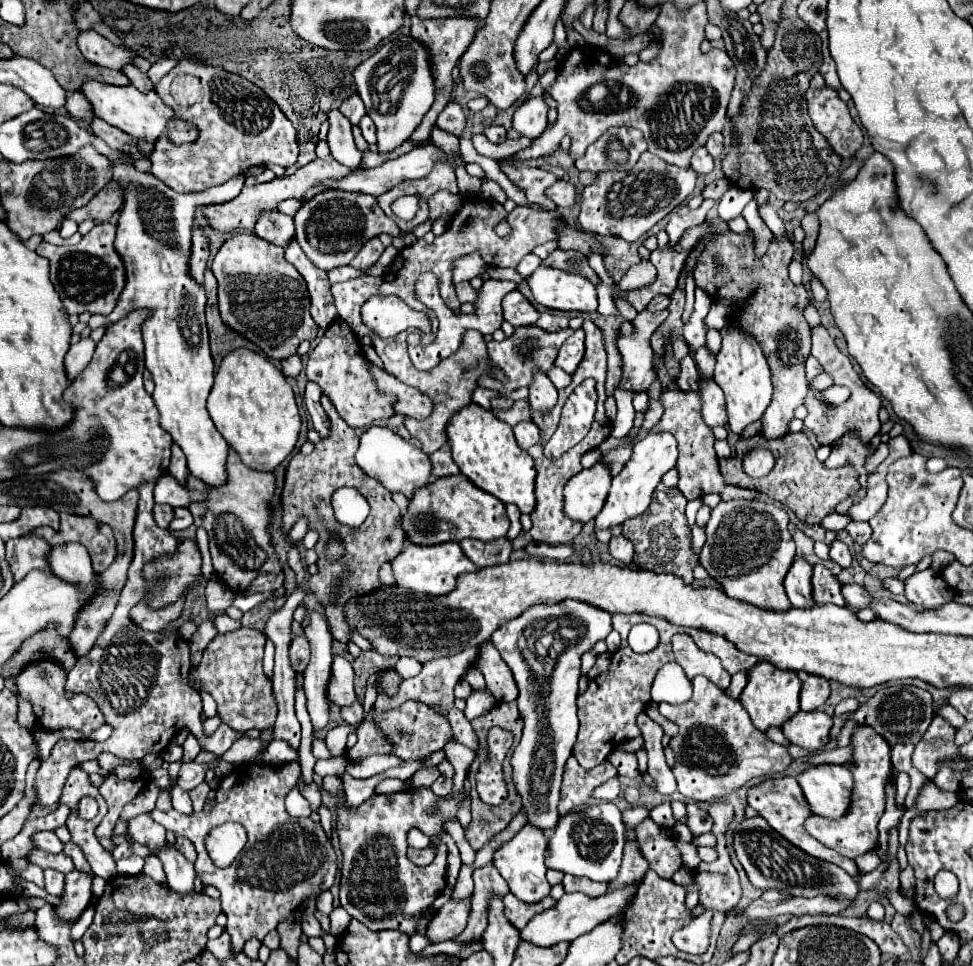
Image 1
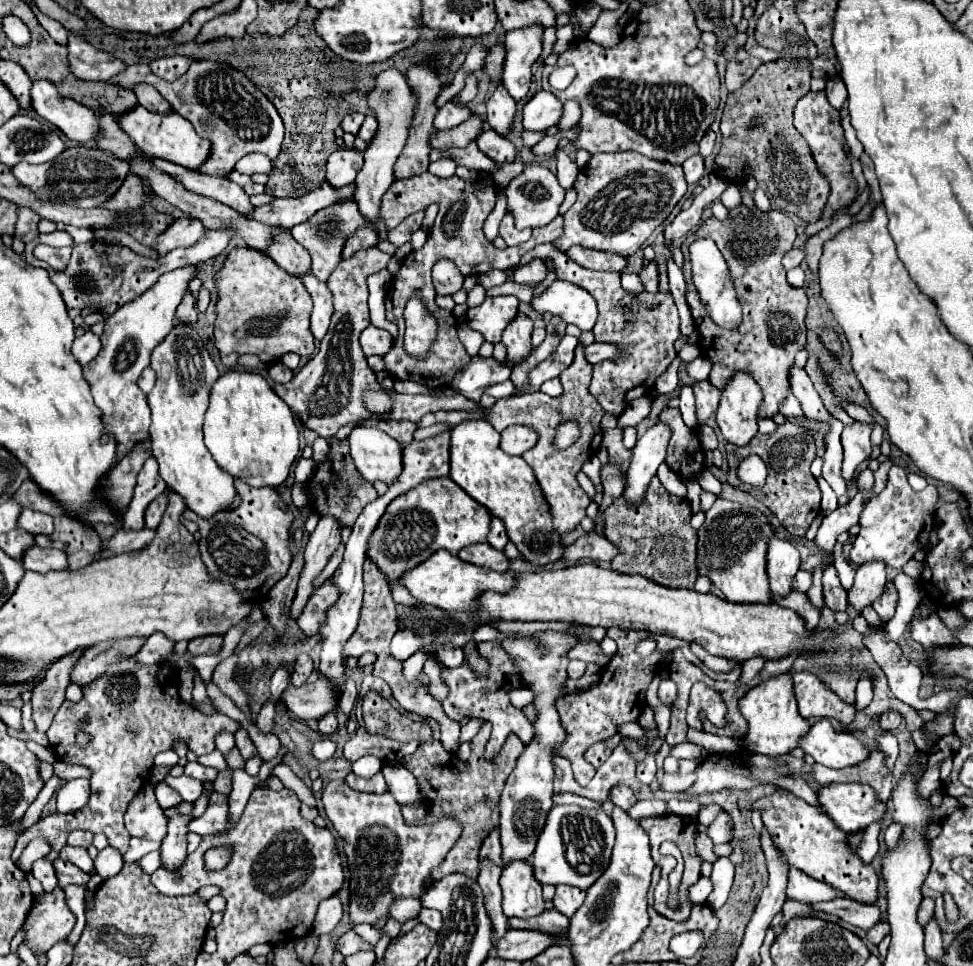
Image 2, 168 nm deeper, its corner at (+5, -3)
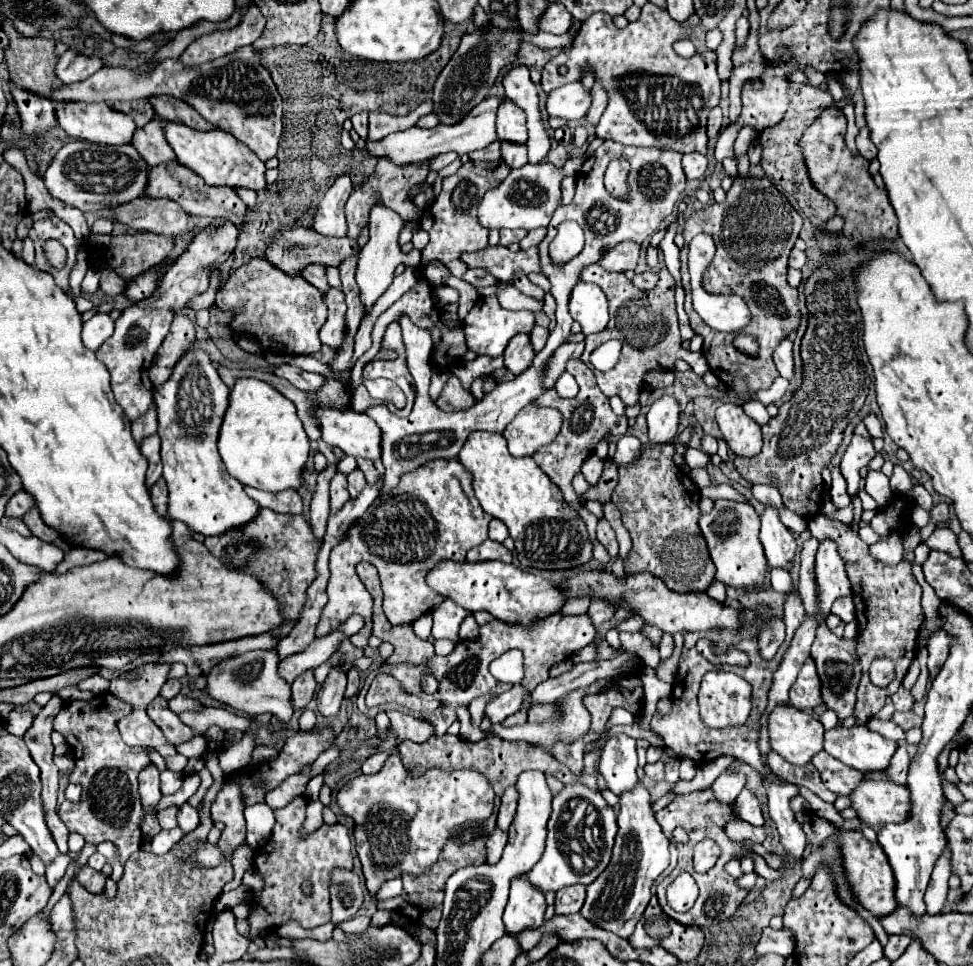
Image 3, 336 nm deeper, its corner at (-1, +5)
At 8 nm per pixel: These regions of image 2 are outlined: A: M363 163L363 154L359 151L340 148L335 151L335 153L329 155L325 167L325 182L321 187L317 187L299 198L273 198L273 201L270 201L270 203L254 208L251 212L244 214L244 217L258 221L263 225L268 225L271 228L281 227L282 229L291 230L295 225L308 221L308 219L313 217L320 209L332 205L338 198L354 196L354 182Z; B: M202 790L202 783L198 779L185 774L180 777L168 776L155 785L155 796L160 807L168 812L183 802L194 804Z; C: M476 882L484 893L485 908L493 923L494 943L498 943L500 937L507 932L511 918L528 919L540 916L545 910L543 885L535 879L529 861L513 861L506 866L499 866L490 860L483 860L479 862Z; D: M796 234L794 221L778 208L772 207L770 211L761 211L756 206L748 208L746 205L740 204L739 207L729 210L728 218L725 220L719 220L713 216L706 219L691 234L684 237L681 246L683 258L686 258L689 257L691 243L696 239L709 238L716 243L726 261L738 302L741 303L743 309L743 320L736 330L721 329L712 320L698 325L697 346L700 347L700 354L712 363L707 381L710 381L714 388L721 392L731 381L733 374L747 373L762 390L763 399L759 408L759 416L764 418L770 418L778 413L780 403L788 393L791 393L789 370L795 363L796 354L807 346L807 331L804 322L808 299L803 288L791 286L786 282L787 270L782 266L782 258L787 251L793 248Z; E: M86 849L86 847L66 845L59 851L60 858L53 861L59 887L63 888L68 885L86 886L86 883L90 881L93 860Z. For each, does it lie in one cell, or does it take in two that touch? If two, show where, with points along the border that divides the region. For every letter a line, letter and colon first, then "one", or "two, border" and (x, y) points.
A: two, border (325, 182), (336, 188), (353, 183)
B: two, border (164, 780), (179, 794), (183, 801)
C: two, border (503, 866), (498, 879), (501, 889), (500, 905), (504, 916), (508, 920)
D: one
E: two, border (60, 858), (75, 864), (89, 874)

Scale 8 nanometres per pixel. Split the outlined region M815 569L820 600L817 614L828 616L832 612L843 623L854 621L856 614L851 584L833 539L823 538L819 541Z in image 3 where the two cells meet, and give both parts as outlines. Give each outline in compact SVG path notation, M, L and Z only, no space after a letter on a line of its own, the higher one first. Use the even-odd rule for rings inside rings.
M823 538L819 541L815 569L820 600L817 614L828 616L834 600L852 596L846 566L833 539Z
M852 596L839 597L834 600L831 612L843 621L843 623L850 623L856 619L855 605Z

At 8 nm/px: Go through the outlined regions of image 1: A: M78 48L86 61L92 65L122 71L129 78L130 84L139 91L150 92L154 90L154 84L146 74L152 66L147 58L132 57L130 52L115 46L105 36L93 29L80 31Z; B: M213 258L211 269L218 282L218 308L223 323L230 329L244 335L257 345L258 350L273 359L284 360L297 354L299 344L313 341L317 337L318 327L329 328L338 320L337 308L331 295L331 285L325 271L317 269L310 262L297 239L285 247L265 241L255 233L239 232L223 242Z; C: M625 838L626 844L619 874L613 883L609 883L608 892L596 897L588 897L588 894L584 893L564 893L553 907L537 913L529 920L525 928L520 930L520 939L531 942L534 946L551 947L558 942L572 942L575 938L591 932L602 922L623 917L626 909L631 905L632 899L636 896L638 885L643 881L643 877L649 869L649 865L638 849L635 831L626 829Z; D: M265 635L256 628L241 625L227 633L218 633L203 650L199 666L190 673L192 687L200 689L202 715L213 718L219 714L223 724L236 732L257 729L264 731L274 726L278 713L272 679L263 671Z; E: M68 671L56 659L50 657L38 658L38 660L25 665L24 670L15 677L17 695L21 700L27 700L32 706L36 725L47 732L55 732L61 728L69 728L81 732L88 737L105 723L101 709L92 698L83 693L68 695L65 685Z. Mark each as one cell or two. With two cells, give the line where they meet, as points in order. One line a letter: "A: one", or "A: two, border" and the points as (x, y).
A: two, border (122, 70), (126, 64), (131, 63), (145, 72)
B: two, border (284, 247), (284, 257), (297, 270), (305, 282), (309, 297), (309, 313), (317, 327)
C: two, border (638, 884), (628, 883), (620, 887), (608, 889)
D: two, border (201, 692), (205, 690), (210, 695), (216, 704), (218, 712)
E: one

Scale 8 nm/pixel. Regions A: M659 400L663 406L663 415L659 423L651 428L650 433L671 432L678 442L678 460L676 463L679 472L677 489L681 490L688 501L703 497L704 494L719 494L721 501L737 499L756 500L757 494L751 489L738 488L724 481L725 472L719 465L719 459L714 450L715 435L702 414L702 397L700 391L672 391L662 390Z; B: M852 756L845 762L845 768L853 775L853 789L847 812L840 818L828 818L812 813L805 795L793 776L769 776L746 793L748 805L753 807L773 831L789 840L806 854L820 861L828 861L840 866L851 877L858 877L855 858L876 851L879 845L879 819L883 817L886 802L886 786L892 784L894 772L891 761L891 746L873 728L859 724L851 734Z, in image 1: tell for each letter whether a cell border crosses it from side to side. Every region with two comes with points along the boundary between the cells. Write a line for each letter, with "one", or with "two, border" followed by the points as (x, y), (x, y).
A: one
B: two, border (811, 812), (804, 820), (804, 828), (829, 848), (835, 849), (853, 860)

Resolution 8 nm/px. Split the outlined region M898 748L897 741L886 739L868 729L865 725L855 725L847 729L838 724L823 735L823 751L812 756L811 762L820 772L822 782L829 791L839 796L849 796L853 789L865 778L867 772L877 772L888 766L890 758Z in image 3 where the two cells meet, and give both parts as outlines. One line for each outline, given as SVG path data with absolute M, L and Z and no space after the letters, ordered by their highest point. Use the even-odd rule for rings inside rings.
M838 724L823 735L825 753L864 774L888 766L897 748L897 741L886 739L865 725L847 729Z
M824 750L812 756L811 762L820 772L820 777L826 788L842 797L849 796L865 778L863 772L843 765Z

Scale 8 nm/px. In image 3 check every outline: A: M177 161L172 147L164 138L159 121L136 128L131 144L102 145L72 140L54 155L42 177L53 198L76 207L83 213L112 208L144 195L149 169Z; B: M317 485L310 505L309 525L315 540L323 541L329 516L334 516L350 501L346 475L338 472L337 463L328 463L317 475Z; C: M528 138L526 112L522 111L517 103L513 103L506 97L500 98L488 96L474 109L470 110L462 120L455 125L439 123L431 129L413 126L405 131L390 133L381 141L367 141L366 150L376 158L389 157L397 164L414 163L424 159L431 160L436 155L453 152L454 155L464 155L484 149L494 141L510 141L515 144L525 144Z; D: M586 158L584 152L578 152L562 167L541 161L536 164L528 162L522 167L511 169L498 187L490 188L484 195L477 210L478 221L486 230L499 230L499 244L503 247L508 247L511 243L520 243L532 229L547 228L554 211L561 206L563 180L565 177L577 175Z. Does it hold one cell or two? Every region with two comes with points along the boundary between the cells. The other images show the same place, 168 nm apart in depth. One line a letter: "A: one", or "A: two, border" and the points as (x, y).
A: two, border (132, 144), (133, 148), (151, 167)
B: two, border (337, 471), (331, 477), (328, 484), (329, 515)
C: two, border (502, 98), (496, 108), (495, 118), (495, 129), (498, 139)
D: two, border (499, 230), (502, 227), (521, 227), (528, 231)

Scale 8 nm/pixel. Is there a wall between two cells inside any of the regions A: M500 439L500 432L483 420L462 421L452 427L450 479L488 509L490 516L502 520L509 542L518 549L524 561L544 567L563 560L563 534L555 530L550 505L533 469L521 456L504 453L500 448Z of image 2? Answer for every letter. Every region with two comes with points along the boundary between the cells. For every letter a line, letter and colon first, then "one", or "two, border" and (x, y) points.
A: one

